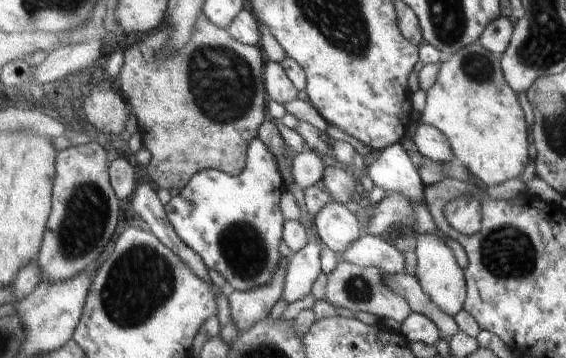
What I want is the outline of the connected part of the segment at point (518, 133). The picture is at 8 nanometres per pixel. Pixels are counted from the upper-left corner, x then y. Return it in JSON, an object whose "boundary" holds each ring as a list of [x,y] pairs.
{"boundary":[[[479,40],[465,46],[451,56],[444,57],[440,63],[435,84],[427,90],[426,106],[421,120],[425,124],[437,127],[449,142],[457,160],[469,170],[471,176],[479,178],[483,186],[497,186],[511,178],[519,178],[529,160],[529,136],[527,136],[526,114],[523,114],[517,94],[505,82],[499,60],[502,54],[492,53],[483,48]]]}

